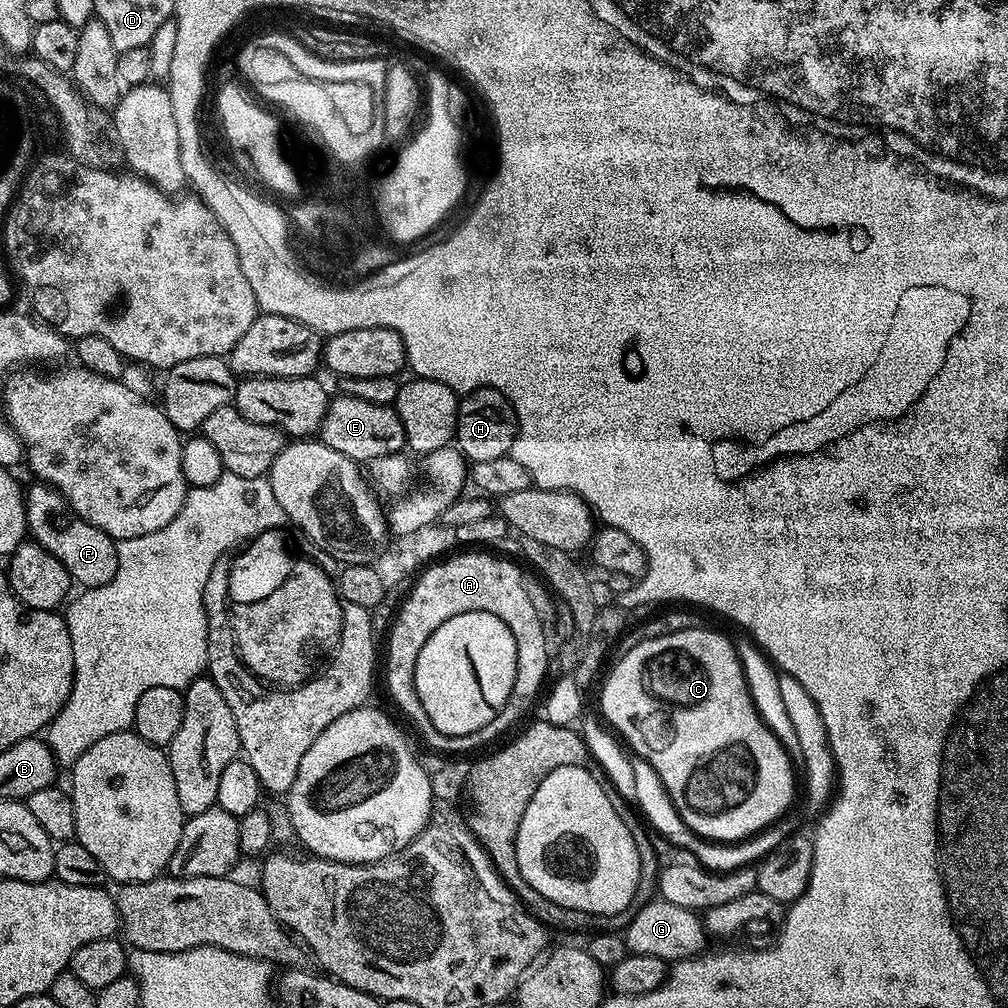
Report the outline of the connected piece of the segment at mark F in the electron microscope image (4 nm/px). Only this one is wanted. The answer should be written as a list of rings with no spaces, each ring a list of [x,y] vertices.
[[[36,482],[33,483],[33,488],[30,487],[26,492],[26,503],[28,505],[28,530],[31,539],[42,545],[46,550],[50,550],[50,554],[54,554],[54,558],[58,558],[58,562],[62,562],[62,566],[66,566],[66,570],[72,576],[73,581],[77,585],[81,584],[79,587],[81,589],[87,590],[89,588],[97,588],[98,586],[106,586],[106,582],[110,582],[114,578],[114,570],[118,570],[118,550],[116,549],[117,541],[113,540],[110,534],[106,534],[102,530],[98,530],[98,526],[90,526],[90,522],[86,522],[81,516],[77,516],[75,512],[72,511],[72,507],[68,505],[68,501],[65,500],[60,489],[52,487],[51,484],[47,482]]]

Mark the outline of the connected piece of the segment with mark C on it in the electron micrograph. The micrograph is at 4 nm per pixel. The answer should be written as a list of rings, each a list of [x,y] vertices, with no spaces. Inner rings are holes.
[[[700,627],[683,628],[665,636],[650,638],[646,642],[634,646],[634,650],[623,653],[619,657],[621,660],[613,666],[612,673],[609,674],[608,681],[605,682],[604,689],[600,692],[600,708],[604,711],[604,714],[602,713],[603,719],[620,736],[621,734],[624,735],[624,738],[622,737],[623,743],[635,755],[650,762],[650,766],[654,766],[654,770],[658,774],[662,786],[670,794],[678,814],[692,827],[694,832],[704,837],[705,840],[739,842],[749,836],[756,835],[757,832],[764,831],[765,828],[775,824],[787,813],[784,811],[791,806],[792,799],[796,796],[796,776],[792,773],[794,760],[788,755],[782,742],[778,742],[776,735],[768,729],[766,722],[762,722],[762,718],[752,701],[748,683],[744,677],[744,667],[740,664],[740,655],[736,652],[735,643],[731,639],[728,641],[720,632],[711,632],[708,628]]]

